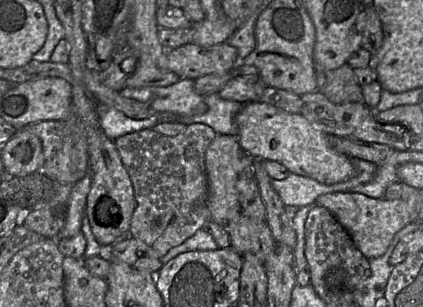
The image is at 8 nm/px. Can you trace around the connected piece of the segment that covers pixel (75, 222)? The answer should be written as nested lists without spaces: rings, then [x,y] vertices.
[[[89,173],[74,184],[69,198],[65,225],[57,238],[69,238],[81,232],[81,222],[85,216],[87,195],[90,188],[91,176]]]

